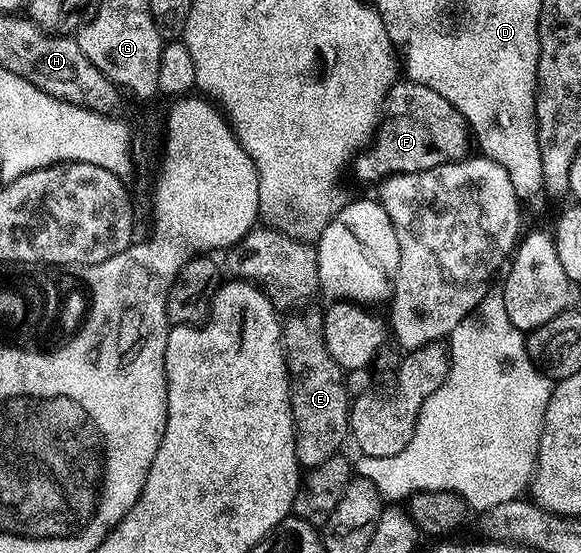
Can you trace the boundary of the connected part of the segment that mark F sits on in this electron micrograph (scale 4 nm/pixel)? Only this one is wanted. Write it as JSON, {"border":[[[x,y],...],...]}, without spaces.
{"border":[[[399,79],[391,86],[387,97],[383,100],[381,116],[369,144],[362,151],[355,153],[353,157],[355,177],[359,181],[382,183],[401,173],[429,171],[433,167],[441,167],[445,163],[462,161],[469,153],[467,141],[469,145],[467,122],[447,99],[437,95],[437,91],[433,91],[433,87],[425,87],[410,79]]]}

